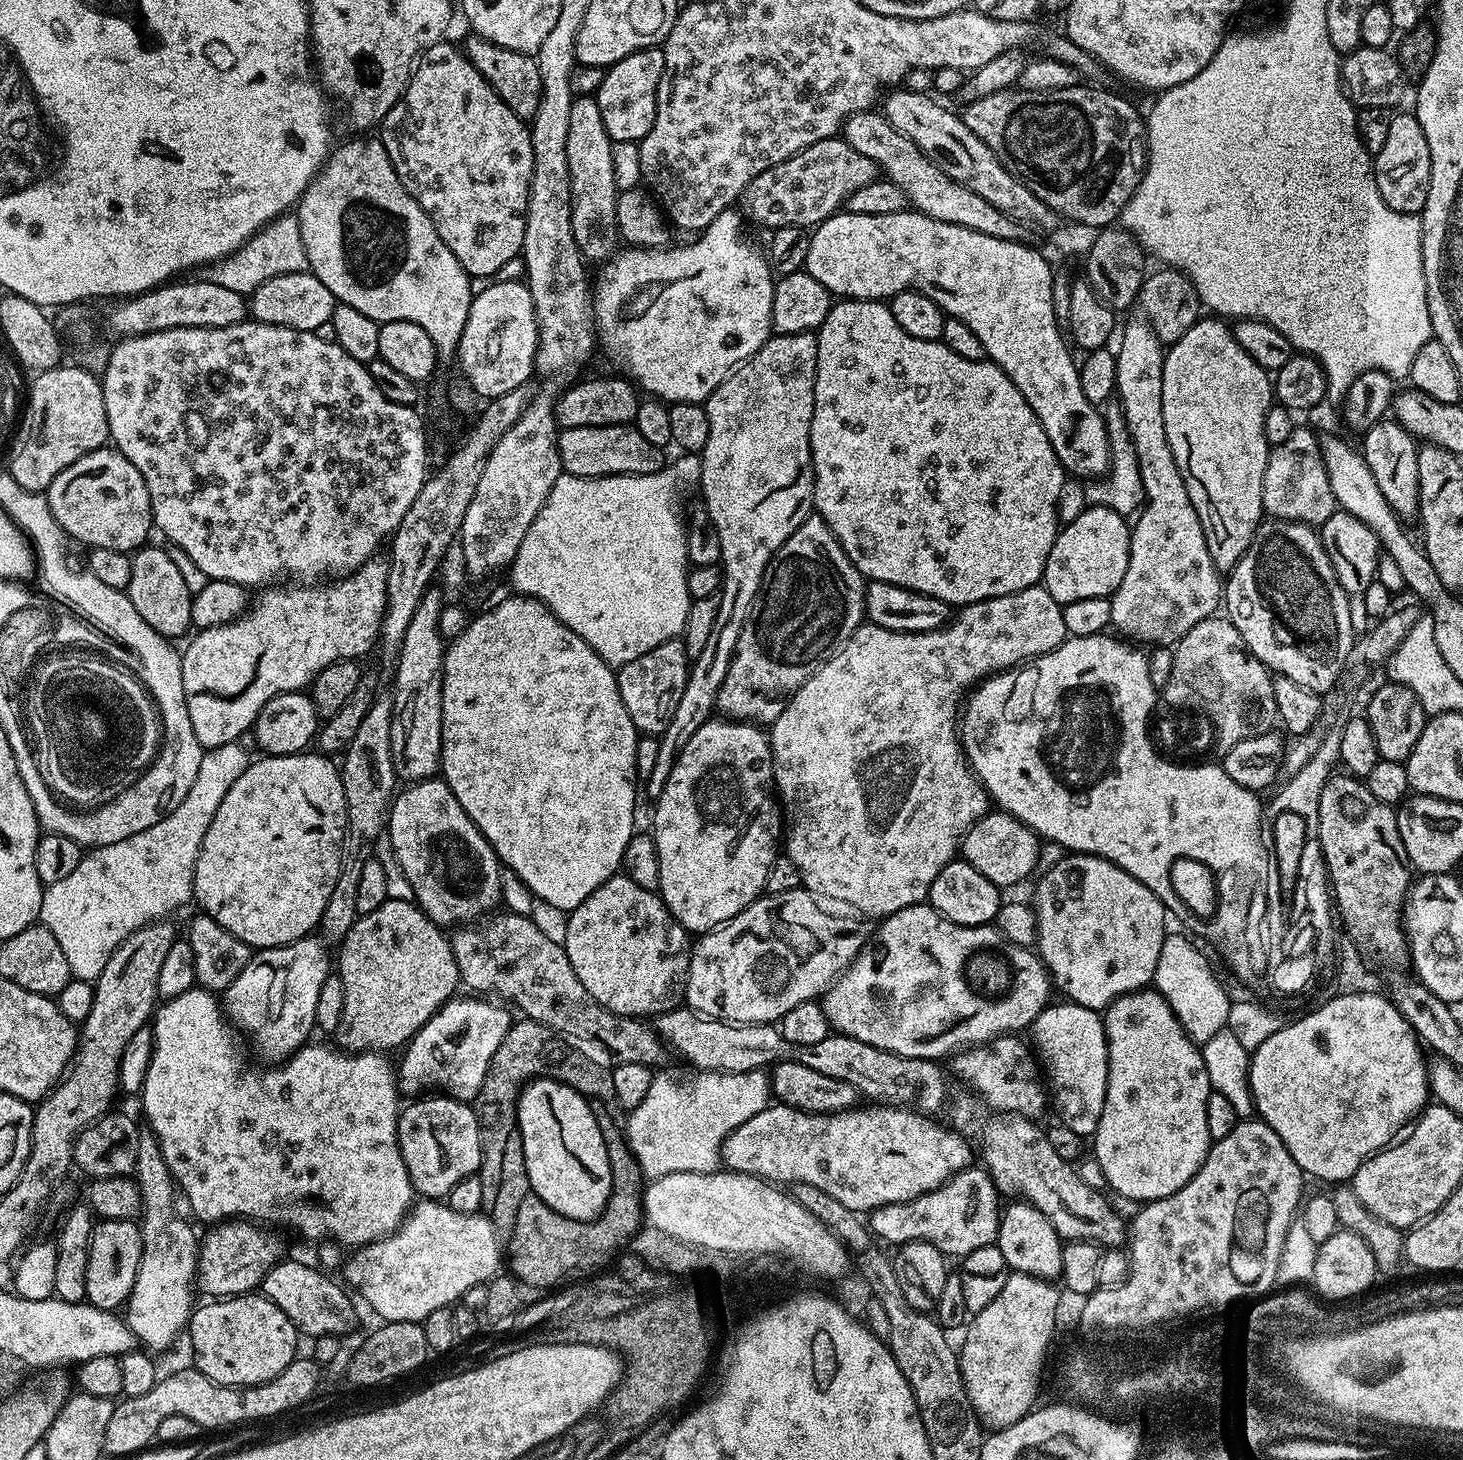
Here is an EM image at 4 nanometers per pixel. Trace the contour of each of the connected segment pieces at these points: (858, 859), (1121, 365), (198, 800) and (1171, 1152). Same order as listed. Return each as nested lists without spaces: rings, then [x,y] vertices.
[[[1042,586],[1018,590],[998,598],[965,604],[952,619],[938,630],[929,632],[895,632],[877,624],[861,623],[860,627],[842,647],[832,653],[824,665],[806,681],[798,691],[792,693],[780,717],[770,725],[772,746],[772,779],[775,791],[782,801],[782,820],[786,825],[786,854],[798,866],[801,885],[817,897],[829,896],[844,904],[853,904],[857,913],[865,917],[883,918],[902,910],[906,906],[925,903],[928,891],[952,860],[957,859],[964,833],[974,822],[978,822],[990,811],[988,793],[980,780],[966,763],[961,737],[958,735],[958,709],[962,701],[979,685],[997,672],[1009,671],[1037,656],[1052,652],[1063,640],[1068,639],[1062,605]]]
[[[1143,318],[1132,320],[1119,333],[1120,348],[1115,349],[1116,354],[1116,391],[1115,395],[1120,396],[1120,408],[1125,426],[1128,428],[1129,438],[1132,440],[1134,454],[1137,456],[1137,464],[1141,470],[1142,486],[1145,487],[1146,503],[1140,508],[1138,515],[1135,517],[1134,523],[1131,525],[1130,531],[1130,558],[1127,560],[1126,573],[1123,574],[1122,582],[1109,597],[1111,602],[1111,627],[1125,639],[1129,641],[1143,644],[1142,642],[1150,642],[1154,646],[1172,646],[1179,642],[1192,626],[1196,626],[1200,620],[1204,620],[1208,616],[1215,615],[1222,602],[1223,585],[1220,573],[1214,566],[1213,559],[1210,557],[1210,550],[1206,545],[1206,534],[1202,530],[1202,522],[1198,518],[1198,510],[1194,510],[1194,502],[1190,502],[1190,494],[1186,490],[1186,482],[1182,478],[1182,474],[1178,470],[1178,466],[1174,462],[1174,454],[1170,450],[1170,446],[1166,442],[1166,426],[1162,422],[1162,366],[1164,365],[1165,345],[1161,344],[1159,338],[1154,334],[1154,330],[1149,326],[1148,321]]]
[[[223,743],[222,746],[209,748],[198,766],[198,778],[186,790],[186,798],[178,802],[178,806],[164,816],[154,826],[134,834],[130,838],[122,838],[122,842],[114,842],[110,846],[93,848],[81,855],[78,867],[62,882],[54,882],[44,889],[39,923],[58,938],[58,946],[62,946],[62,954],[66,954],[66,962],[70,962],[73,977],[78,980],[93,982],[102,974],[110,954],[118,950],[118,946],[132,932],[163,920],[175,908],[183,906],[187,900],[193,899],[192,879],[198,862],[198,854],[202,846],[202,838],[206,830],[210,830],[210,822],[214,822],[214,814],[218,814],[218,806],[222,806],[222,798],[226,798],[230,786],[242,778],[244,769],[250,763],[250,756],[244,753],[243,743]]]
[[[1155,987],[1120,996],[1103,1013],[1108,1043],[1108,1085],[1102,1118],[1098,1118],[1096,1164],[1104,1180],[1128,1200],[1161,1200],[1186,1186],[1204,1164],[1214,1141],[1206,1127],[1206,1104],[1212,1091],[1201,1045],[1191,1040],[1172,1007]]]

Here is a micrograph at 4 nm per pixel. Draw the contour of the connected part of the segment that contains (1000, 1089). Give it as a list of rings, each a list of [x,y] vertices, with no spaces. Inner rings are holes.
[[[1009,1034],[997,1036],[977,1048],[965,1047],[951,1057],[950,1072],[955,1079],[967,1084],[981,1100],[990,1102],[997,1113],[1011,1112],[1017,1116],[1040,1118],[1044,1112],[1044,1100],[1046,1104],[1042,1068],[1033,1049],[1020,1039],[1019,1035]]]

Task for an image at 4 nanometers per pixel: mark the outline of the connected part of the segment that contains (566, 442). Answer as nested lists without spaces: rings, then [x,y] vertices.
[[[635,423],[565,428],[559,433],[556,445],[560,451],[560,467],[570,476],[641,476],[659,472],[666,464],[665,449],[638,434]]]

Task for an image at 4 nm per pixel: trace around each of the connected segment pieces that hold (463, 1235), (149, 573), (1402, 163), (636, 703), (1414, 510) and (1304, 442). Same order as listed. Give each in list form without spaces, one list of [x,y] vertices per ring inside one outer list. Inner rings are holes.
[[[424,1198],[413,1203],[408,1215],[395,1232],[383,1236],[373,1244],[355,1249],[342,1264],[345,1280],[343,1283],[357,1297],[360,1295],[384,1322],[390,1320],[423,1322],[430,1314],[434,1314],[434,1310],[455,1305],[455,1300],[456,1303],[463,1301],[466,1290],[470,1290],[470,1286],[487,1284],[501,1271],[501,1268],[502,1245],[494,1236],[489,1217],[480,1212],[458,1214],[458,1210],[450,1210],[447,1203],[436,1198]]]
[[[148,547],[137,548],[132,556],[130,582],[126,589],[130,602],[134,602],[134,610],[142,614],[142,622],[146,622],[146,626],[150,626],[150,630],[154,630],[159,636],[173,638],[172,636],[185,635],[184,637],[187,637],[192,628],[190,606],[193,595],[186,588],[181,572],[174,566],[168,548]]]
[[[1397,111],[1390,122],[1390,131],[1382,150],[1374,154],[1374,167],[1378,190],[1390,206],[1390,210],[1420,214],[1424,211],[1424,203],[1428,197],[1428,183],[1432,173],[1430,162],[1430,146],[1426,142],[1426,134],[1411,111]]]
[[[680,638],[662,642],[662,646],[646,650],[642,658],[634,658],[634,662],[626,662],[615,669],[622,706],[626,706],[626,714],[630,714],[637,733],[659,737],[670,726],[686,689],[689,669],[690,657]]]
[[[1385,418],[1374,426],[1367,428],[1362,434],[1362,451],[1366,466],[1370,466],[1370,474],[1374,474],[1374,482],[1378,482],[1378,490],[1382,490],[1382,498],[1390,502],[1401,521],[1415,517],[1420,510],[1418,498],[1418,441],[1409,434],[1395,418]]]
[[[1298,426],[1286,442],[1275,445],[1269,451],[1266,478],[1262,482],[1262,502],[1265,513],[1273,520],[1295,520],[1311,526],[1324,524],[1330,514],[1338,511],[1317,433]]]

